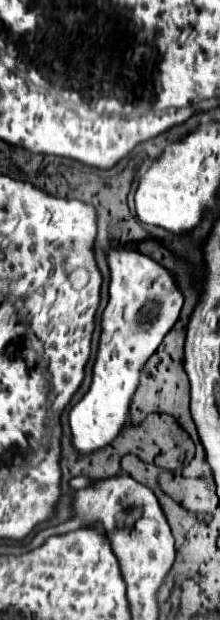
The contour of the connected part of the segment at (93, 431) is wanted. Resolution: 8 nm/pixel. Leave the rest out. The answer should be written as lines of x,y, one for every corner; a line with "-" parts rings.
109,248
105,258
111,270
109,302
101,314
101,336
97,360
93,364
93,382
87,394
69,412
71,444
83,456
105,448
125,428
131,400
139,388
141,370
177,322
183,306
183,294
173,276
153,258
129,248

